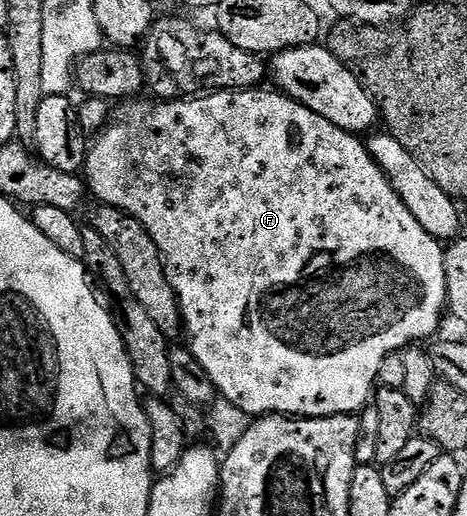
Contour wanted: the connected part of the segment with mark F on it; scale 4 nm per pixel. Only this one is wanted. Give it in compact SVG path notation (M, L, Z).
M265 88L235 89L227 93L207 93L188 99L148 99L149 101L126 99L120 102L112 110L107 124L96 134L96 137L98 136L97 141L95 137L95 140L90 144L89 154L85 156L83 180L88 192L92 196L94 193L100 204L110 205L116 209L122 209L124 213L130 213L139 223L143 223L143 227L151 235L151 239L155 239L155 243L161 252L161 258L165 261L165 267L169 271L173 290L177 292L177 298L181 300L183 333L184 336L189 336L187 348L193 352L195 359L199 359L199 363L203 363L207 375L211 375L211 383L215 383L218 394L224 400L230 401L232 405L239 407L246 415L252 415L254 418L266 415L284 415L298 419L357 415L370 404L371 398L374 396L375 386L378 384L379 366L382 365L383 359L387 359L389 353L404 350L414 343L424 342L421 341L424 337L431 336L440 327L441 316L446 316L448 285L447 271L444 267L445 249L442 242L437 241L431 235L427 235L427 231L423 231L423 227L419 227L415 215L411 215L411 211L407 211L403 199L399 199L395 187L391 187L387 175L383 175L383 171L377 166L373 156L369 154L366 142L358 134L343 131L339 127L335 127L335 123L331 123L331 119L323 119L323 115L315 115L315 111L303 107L303 103L286 97L280 91Z

